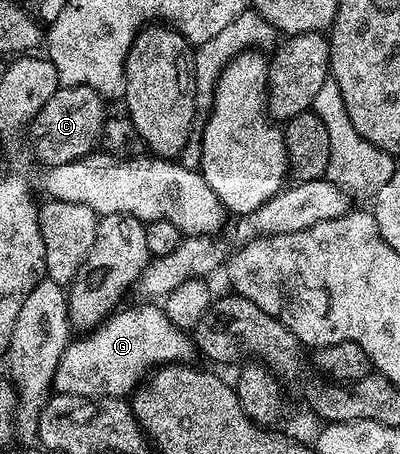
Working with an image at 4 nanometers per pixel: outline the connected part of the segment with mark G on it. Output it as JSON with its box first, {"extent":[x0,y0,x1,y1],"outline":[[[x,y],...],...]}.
{"extent":[53,302,195,400],"outline":[[[155,302],[143,303],[122,307],[102,325],[84,335],[87,337],[70,341],[53,375],[53,388],[58,395],[90,400],[125,398],[151,371],[191,360],[195,345],[190,335],[171,322],[164,307]]]}

